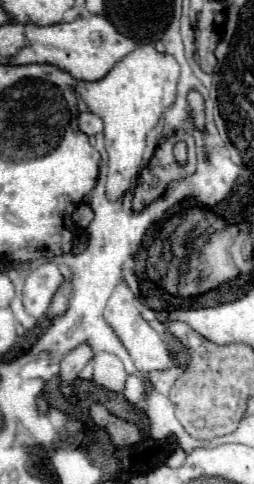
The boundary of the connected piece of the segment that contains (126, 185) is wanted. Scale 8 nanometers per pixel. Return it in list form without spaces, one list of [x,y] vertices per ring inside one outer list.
[[[140,44],[134,52],[122,58],[102,80],[78,82],[78,94],[82,100],[104,122],[104,142],[108,152],[108,180],[106,198],[116,202],[124,198],[134,186],[144,160],[146,134],[158,124],[160,116],[176,100],[176,82],[180,66],[170,54],[158,52],[152,44]]]

